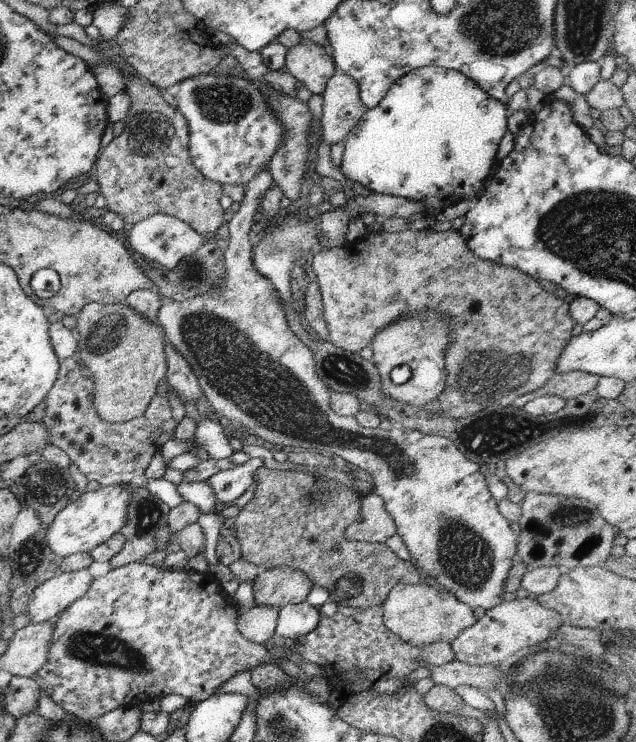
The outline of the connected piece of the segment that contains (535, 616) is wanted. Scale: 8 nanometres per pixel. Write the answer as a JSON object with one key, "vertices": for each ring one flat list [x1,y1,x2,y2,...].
{"vertices":[[524,597,503,601,494,605,491,609,480,615,480,620,471,627,463,630,450,644,453,653,461,658,466,664,484,666,490,663,498,663,500,666,514,662,514,659,523,655,527,650,537,648,538,644,550,637,550,632,555,628,564,625,559,613,546,608,538,601]]}

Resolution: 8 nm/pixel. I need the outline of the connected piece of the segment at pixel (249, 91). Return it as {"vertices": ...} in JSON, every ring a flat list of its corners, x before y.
{"vertices":[[218,67,215,73,202,73,196,76,191,76,185,78,175,84,173,87,166,89,166,92,170,92,174,95,174,100,176,100,177,109,185,116,189,128,189,153,194,163,194,166,211,181,220,184,230,184,230,186,236,186,236,184,242,184,242,186,247,185,260,170,267,168,271,165,272,157,277,153,277,150,283,145,285,140,285,128,282,126,281,120,278,118,276,111,268,104,269,102,269,92,261,89,259,84,252,79,247,79,246,77,241,77,240,75,227,75,222,67]]}

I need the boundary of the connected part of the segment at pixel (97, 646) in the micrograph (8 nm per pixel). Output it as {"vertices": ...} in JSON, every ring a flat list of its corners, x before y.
{"vertices":[[142,561,139,563,128,563,127,565,110,569,110,571,101,577,96,577,91,582,88,588,84,588,80,598,77,598,72,604,69,604,64,610,59,612,59,616,54,620,56,622,56,632,54,638,51,640,48,649,48,658,44,666,37,672,37,675,42,678,42,690,52,698,52,700,64,708,70,715,76,715,85,721,94,720,110,712,116,710,120,706,140,705,144,700,160,700,162,697,175,694,182,695,185,699,190,700,191,705,196,705,198,702,203,701,210,697,213,692,224,684,228,678,232,678,241,670,246,668,253,668,265,662,278,663,283,671,295,678,302,680,313,680,313,676,306,674,299,665,293,661,278,660,274,658,268,649,260,643,253,643,238,630,237,627,237,608,233,601,228,598,228,595,223,591,221,583,212,573,204,572,199,573,192,570,176,570,168,567,156,567,144,564]]}

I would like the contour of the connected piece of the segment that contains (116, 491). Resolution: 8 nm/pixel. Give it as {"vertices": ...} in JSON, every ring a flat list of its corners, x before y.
{"vertices":[[120,484,100,487,92,492,85,491,76,496,68,506,65,506,49,524,45,539,50,550,59,558,74,553,88,553,95,546,106,542,114,533,123,527,127,515,131,484]]}

